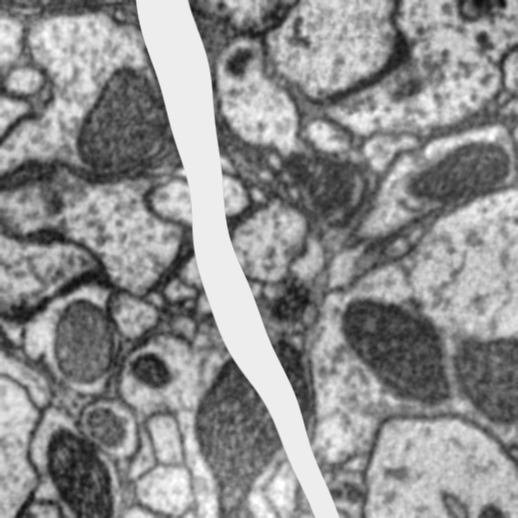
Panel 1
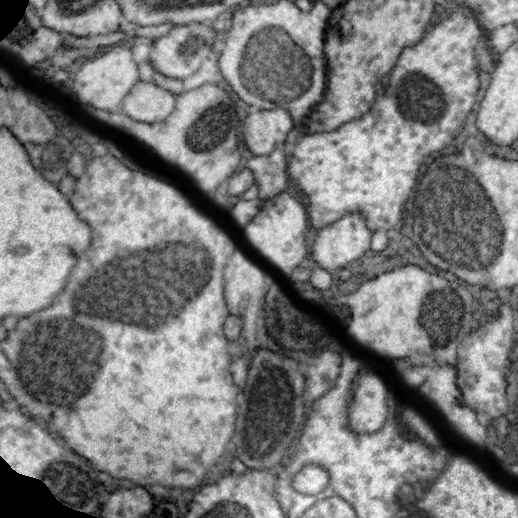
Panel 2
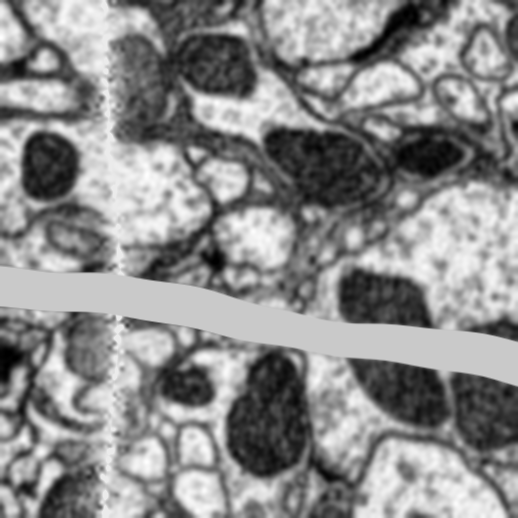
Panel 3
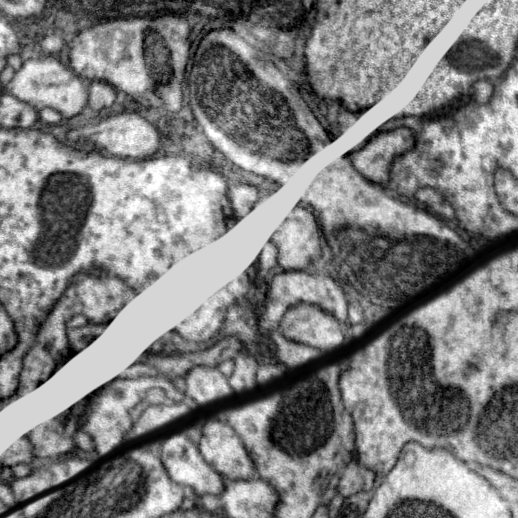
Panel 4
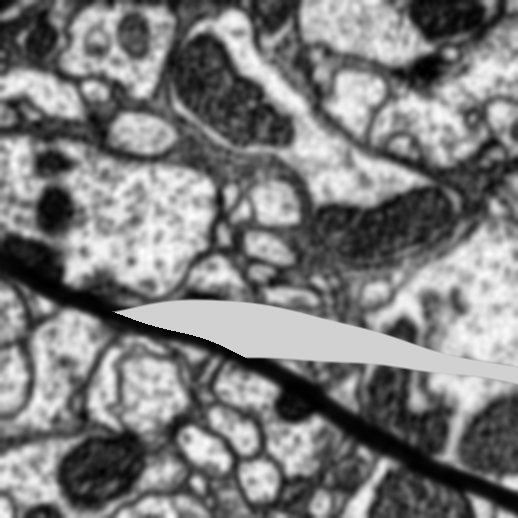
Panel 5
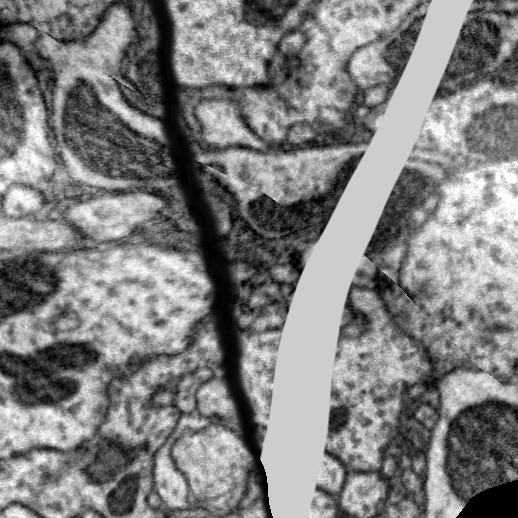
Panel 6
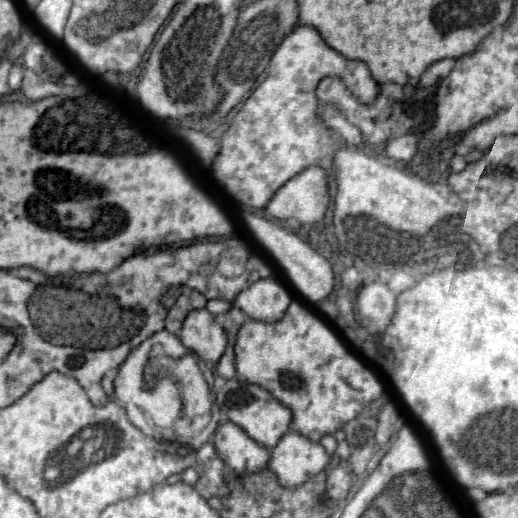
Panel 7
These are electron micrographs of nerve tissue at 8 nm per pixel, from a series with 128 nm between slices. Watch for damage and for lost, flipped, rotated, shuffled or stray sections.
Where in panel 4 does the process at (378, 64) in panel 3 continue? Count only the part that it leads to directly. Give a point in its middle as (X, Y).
(373, 162)

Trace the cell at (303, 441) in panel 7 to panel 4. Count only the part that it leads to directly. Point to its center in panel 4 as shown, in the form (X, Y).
(248, 505)

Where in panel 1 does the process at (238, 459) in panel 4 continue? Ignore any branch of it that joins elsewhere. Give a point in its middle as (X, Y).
(162, 430)

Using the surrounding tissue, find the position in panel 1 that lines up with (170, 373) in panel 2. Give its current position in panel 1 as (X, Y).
(463, 282)

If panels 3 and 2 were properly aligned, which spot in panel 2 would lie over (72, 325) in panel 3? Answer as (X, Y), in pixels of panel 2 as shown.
(307, 61)

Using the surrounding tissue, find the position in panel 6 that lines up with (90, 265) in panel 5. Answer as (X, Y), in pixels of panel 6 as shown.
(98, 354)

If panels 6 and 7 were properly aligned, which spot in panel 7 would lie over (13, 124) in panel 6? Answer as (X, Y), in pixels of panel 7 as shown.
(132, 22)

